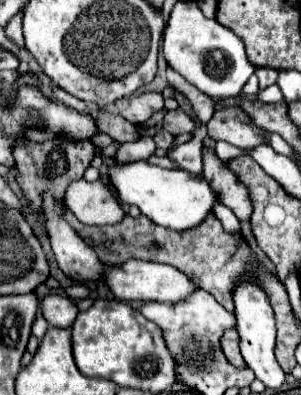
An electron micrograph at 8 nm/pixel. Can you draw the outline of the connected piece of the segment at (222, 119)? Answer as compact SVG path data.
M239 108L217 110L207 122L207 134L213 140L225 140L237 148L255 148L263 144L261 132Z

